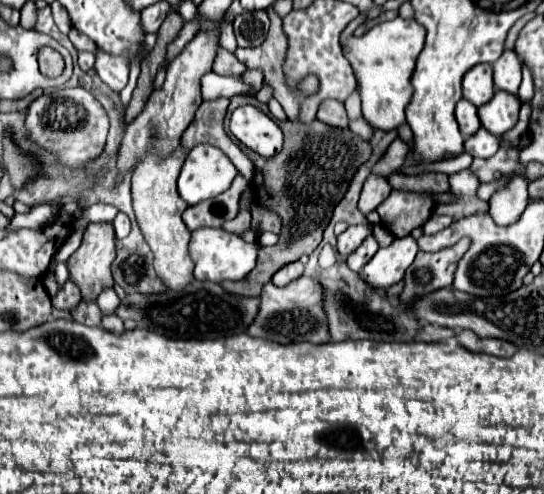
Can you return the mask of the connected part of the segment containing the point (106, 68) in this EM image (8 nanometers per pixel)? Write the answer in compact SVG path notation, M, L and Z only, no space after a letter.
M102 49L96 51L96 65L94 65L96 73L100 75L100 79L110 85L114 91L124 89L124 85L128 83L128 71L130 71L130 57L128 53L122 55L110 55L104 53Z

